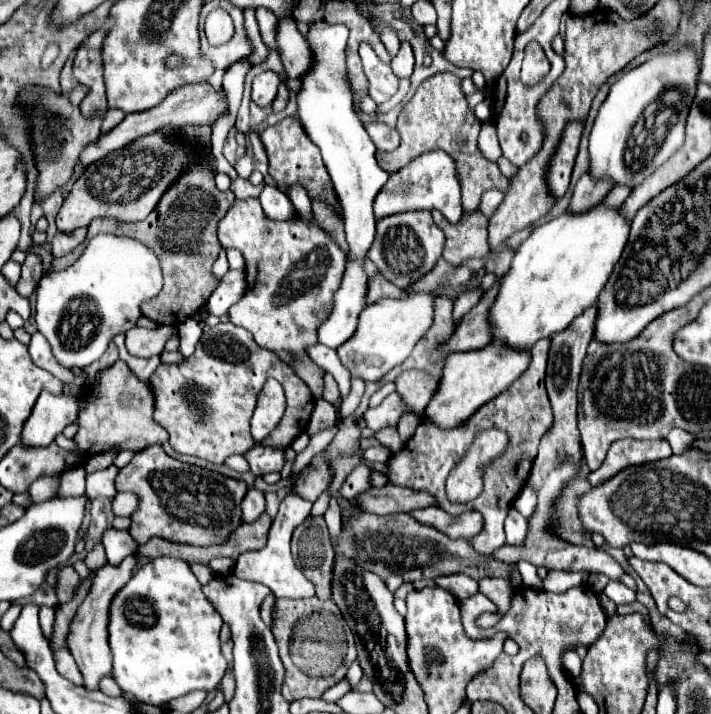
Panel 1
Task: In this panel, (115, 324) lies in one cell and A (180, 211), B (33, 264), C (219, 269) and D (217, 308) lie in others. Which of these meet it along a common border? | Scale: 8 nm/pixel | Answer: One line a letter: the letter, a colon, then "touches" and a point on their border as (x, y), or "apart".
A: touches (145, 246)
B: touches (39, 281)
C: apart
D: apart

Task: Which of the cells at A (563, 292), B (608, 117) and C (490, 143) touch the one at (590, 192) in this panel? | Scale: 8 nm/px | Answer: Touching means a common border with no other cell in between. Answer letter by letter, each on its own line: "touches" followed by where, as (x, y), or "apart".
A: touches (583, 212)
B: touches (599, 179)
C: apart

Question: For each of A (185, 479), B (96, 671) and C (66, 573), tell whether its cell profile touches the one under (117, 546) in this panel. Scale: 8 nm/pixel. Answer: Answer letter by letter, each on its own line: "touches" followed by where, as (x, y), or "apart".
A: touches (133, 538)
B: touches (122, 560)
C: apart

